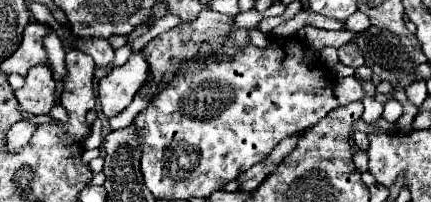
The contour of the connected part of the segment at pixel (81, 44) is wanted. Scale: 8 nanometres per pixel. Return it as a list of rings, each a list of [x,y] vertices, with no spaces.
[[[74,38],[74,48],[90,54],[96,62],[96,68],[104,68],[114,60],[114,50],[104,38]]]

